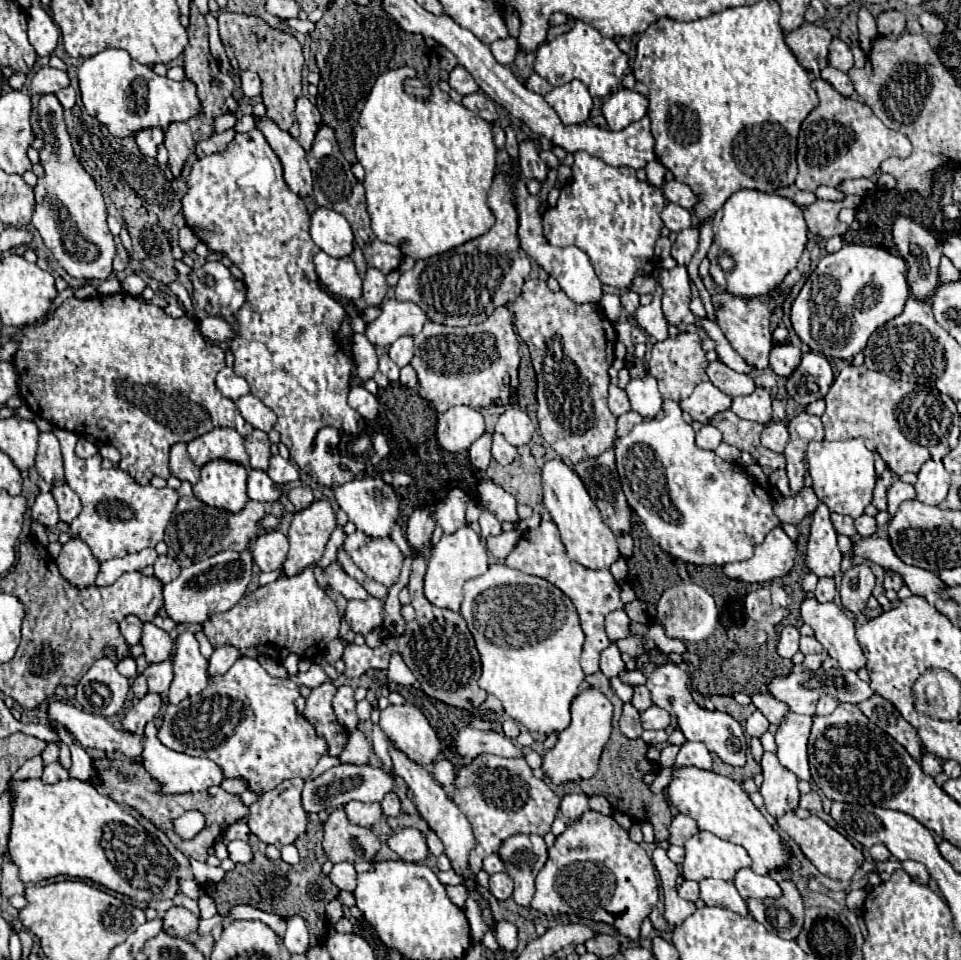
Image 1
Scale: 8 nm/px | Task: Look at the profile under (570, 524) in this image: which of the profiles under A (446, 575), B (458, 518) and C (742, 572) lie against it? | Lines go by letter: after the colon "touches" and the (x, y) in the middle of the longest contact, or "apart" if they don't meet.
A: apart
B: apart
C: apart

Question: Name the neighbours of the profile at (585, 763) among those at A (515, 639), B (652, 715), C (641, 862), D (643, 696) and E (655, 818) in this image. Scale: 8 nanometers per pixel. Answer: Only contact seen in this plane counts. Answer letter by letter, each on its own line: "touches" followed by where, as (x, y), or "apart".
A: touches (570, 708)
B: apart
C: apart
D: apart
E: touches (611, 726)

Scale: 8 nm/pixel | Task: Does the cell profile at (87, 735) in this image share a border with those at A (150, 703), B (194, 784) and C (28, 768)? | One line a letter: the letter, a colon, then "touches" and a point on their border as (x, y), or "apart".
A: touches (129, 732)
B: touches (142, 748)
C: apart

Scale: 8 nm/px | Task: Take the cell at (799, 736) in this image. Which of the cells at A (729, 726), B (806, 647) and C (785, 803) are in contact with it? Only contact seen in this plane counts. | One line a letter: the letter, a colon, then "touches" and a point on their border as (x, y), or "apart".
A: apart
B: apart
C: touches (785, 766)

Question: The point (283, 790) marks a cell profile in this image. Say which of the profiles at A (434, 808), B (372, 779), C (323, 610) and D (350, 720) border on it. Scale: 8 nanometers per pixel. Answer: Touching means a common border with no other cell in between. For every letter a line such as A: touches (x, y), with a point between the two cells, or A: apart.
A: apart
B: touches (301, 798)
C: apart
D: apart

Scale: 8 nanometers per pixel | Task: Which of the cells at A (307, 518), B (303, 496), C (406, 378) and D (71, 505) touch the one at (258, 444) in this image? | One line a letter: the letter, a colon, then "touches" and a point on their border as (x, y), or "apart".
A: apart
B: apart
C: apart
D: apart

